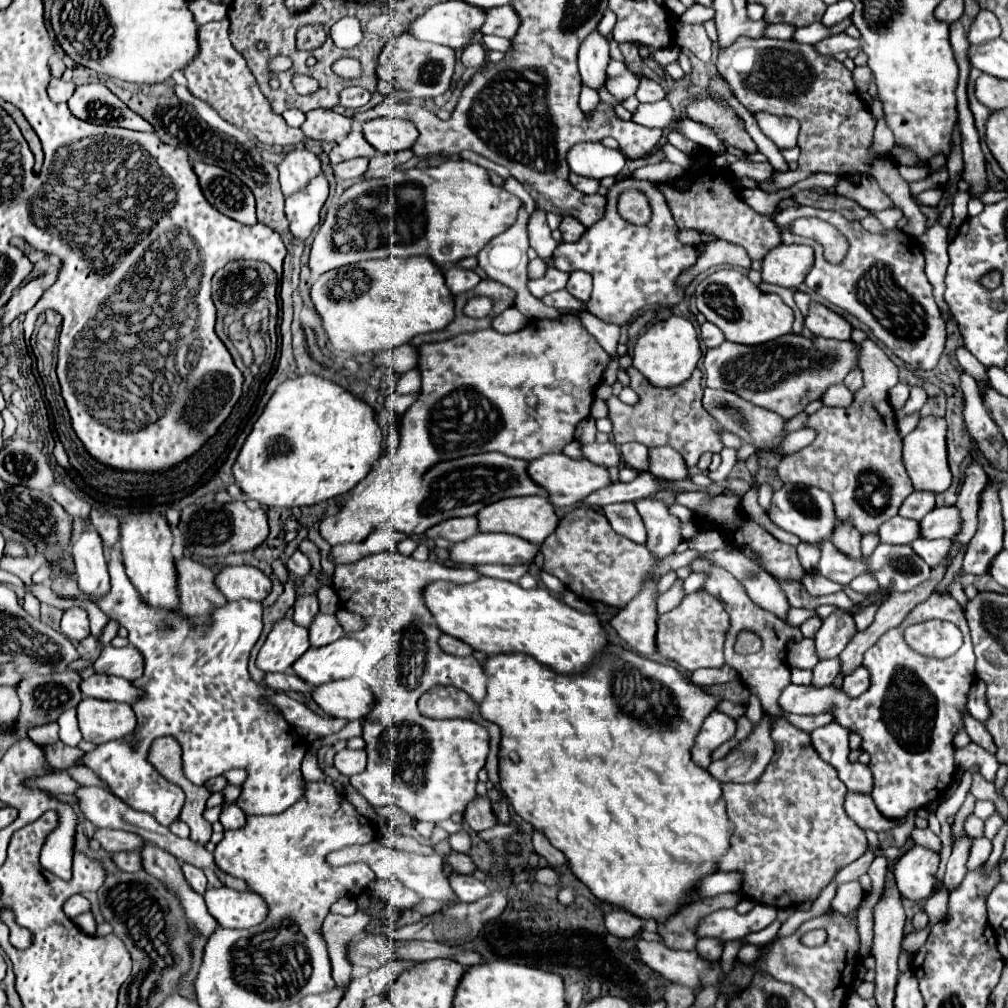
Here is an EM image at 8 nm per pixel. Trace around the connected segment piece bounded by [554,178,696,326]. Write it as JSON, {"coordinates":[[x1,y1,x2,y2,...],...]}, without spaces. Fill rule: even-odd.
{"coordinates":[[622,178,608,190,606,198,608,204,604,218,588,228,578,242,558,244,554,250,554,266,568,274,576,270,588,272,594,278,590,302,602,306,586,306,586,310,606,322,622,326,646,306,672,306,684,298,684,290,676,288,676,278,682,270,690,268,696,262,696,248,684,246,676,240,678,228,674,226,674,218,670,214,670,208,666,206,666,198,662,198,654,182],[632,186,642,190,650,200,652,220,644,226,628,224,616,210,618,196]]}

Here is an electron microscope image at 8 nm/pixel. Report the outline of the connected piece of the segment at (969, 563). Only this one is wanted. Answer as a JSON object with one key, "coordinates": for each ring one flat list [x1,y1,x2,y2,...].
{"coordinates":[[988,482,988,490,984,492,984,500,978,512,978,530,968,544,962,572,986,574,990,570,992,560,1002,550,1002,536,1004,536,1004,528,1002,528,996,482]]}

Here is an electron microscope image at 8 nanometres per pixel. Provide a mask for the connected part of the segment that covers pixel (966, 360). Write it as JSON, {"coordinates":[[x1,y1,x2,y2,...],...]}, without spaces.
{"coordinates":[[958,348,958,350,956,350,956,358,958,358,960,366,962,366,968,374,972,374,972,376,976,378,976,382,978,382,978,386,980,386,980,394,982,394,982,390,986,390,986,388,990,386,988,376,986,376,986,368,984,368,966,348]]}

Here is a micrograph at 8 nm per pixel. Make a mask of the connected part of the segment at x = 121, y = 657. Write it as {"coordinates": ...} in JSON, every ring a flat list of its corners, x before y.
{"coordinates":[[106,646,100,658,94,662,94,670,100,674,112,674,122,676,126,680,136,680,144,674,144,656,134,646,126,648]]}

